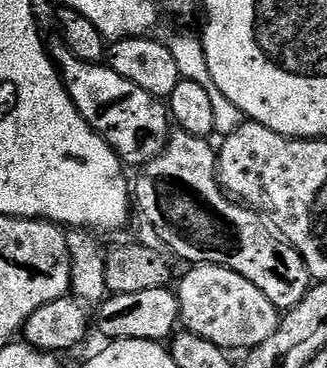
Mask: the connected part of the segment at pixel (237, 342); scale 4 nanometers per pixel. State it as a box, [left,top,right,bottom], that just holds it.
[177,264,281,352]

